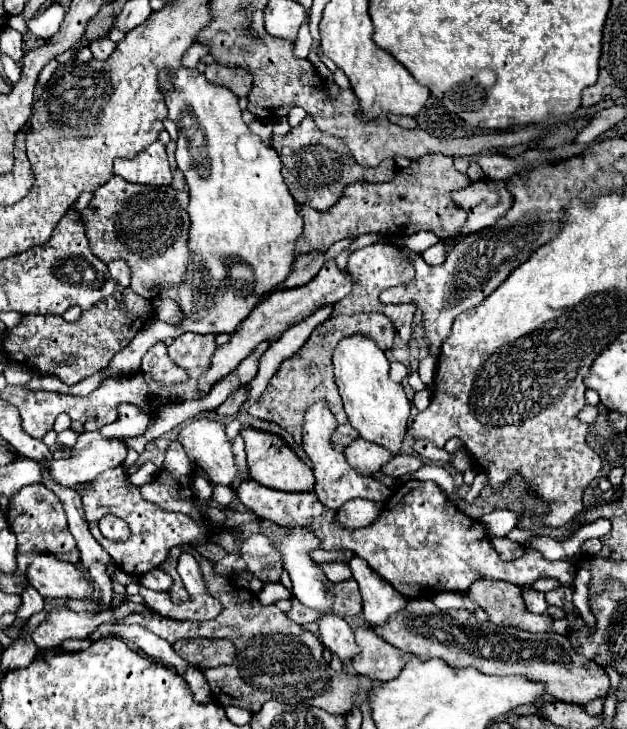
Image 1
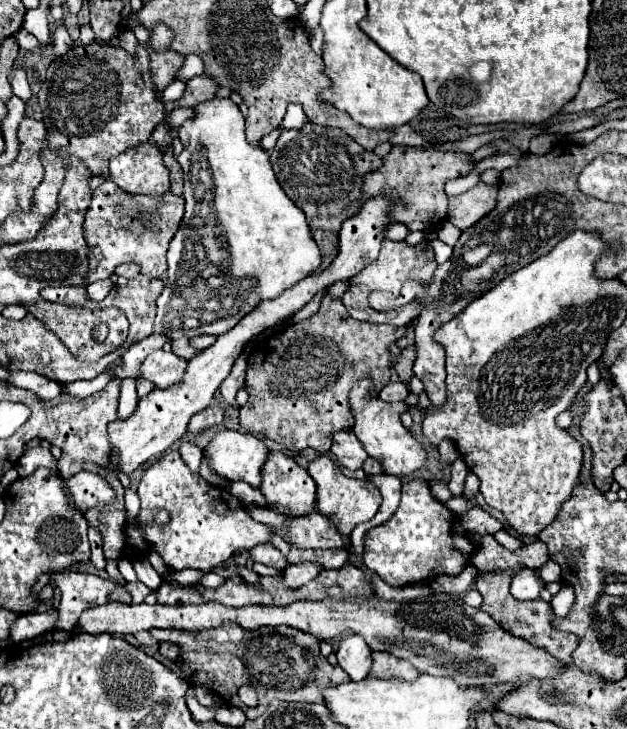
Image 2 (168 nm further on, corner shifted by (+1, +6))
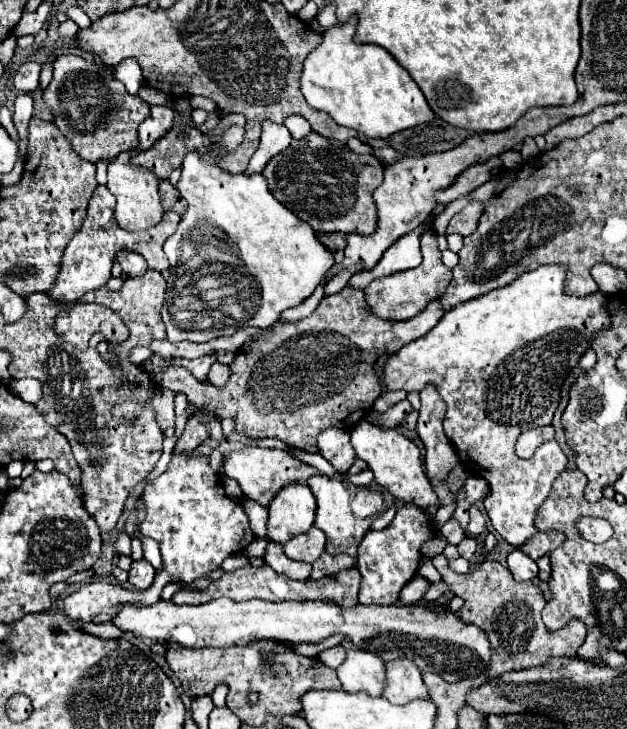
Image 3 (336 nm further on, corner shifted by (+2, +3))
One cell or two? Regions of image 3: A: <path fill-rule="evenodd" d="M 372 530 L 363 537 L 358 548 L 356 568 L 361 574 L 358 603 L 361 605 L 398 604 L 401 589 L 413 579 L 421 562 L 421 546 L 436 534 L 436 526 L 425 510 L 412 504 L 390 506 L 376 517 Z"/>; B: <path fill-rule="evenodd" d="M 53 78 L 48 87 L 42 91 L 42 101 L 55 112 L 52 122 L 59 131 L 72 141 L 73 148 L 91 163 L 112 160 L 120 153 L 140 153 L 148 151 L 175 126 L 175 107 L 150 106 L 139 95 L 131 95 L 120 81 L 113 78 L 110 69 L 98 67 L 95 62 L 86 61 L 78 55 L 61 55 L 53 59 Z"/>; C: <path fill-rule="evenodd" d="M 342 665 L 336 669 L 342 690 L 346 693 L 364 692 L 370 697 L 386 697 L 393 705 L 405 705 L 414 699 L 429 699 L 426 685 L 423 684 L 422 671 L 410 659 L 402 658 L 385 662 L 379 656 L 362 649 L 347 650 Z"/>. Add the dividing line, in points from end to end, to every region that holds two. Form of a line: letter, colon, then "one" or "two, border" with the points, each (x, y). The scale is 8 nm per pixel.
A: two, border (397, 506), (389, 524), (382, 529), (372, 530)
B: two, border (150, 106), (147, 116), (136, 129), (137, 146), (132, 152)
C: two, border (386, 662), (385, 679), (384, 695)

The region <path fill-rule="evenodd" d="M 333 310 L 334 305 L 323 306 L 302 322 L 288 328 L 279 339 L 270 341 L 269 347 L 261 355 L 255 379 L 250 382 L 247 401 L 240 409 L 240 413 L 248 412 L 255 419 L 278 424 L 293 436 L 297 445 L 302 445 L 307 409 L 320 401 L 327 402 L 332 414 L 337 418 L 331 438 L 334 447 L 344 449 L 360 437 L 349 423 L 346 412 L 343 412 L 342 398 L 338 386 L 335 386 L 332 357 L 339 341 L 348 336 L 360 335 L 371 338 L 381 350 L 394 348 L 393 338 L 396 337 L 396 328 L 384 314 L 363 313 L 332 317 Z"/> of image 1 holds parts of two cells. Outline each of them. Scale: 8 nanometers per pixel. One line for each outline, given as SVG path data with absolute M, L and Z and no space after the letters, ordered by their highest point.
M334 305L323 306L302 322L288 328L284 334L279 336L279 339L270 341L269 347L261 355L257 374L255 379L250 382L248 398L246 403L241 406L240 413L248 412L249 407L259 401L262 392L266 390L268 379L275 374L276 369L279 369L282 360L291 357L298 347L303 346L313 330L326 318L332 317L333 310Z
M380 313L326 318L313 330L311 336L308 336L303 346L298 347L291 357L282 360L279 369L276 369L275 374L268 379L266 390L262 392L259 401L249 407L248 414L255 419L278 424L293 436L295 444L302 445L304 417L307 409L317 402L325 401L337 418L336 428L332 431L332 444L338 449L344 449L348 444L353 443L353 440L360 436L349 423L346 412L343 412L342 398L339 395L338 386L335 386L332 357L339 341L354 335L369 337L378 348L387 351L394 348L393 338L396 337L396 328L387 316Z

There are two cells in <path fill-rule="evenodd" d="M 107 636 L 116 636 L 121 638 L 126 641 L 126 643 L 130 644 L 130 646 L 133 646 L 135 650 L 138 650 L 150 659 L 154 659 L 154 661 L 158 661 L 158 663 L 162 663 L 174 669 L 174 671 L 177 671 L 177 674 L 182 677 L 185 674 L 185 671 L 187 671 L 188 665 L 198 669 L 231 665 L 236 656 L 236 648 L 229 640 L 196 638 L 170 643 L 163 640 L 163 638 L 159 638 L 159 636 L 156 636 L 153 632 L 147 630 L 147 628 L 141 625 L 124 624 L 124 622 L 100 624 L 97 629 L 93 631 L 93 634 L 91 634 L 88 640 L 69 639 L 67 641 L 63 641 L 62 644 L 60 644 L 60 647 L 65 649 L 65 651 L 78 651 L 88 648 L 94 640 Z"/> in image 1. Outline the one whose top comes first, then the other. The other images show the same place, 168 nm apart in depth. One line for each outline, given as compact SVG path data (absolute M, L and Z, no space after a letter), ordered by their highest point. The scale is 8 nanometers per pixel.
M124 622L103 623L93 631L93 634L91 634L88 640L69 639L63 641L60 647L65 649L65 651L78 651L88 648L94 640L107 636L121 638L130 644L130 646L133 646L135 650L146 655L146 657L174 669L179 676L183 677L185 671L187 671L187 661L181 659L175 653L175 650L172 648L172 643L163 640L163 638L159 638L159 636L153 634L147 628L137 624L130 625L124 624Z
M188 639L172 643L172 648L181 659L194 668L213 668L231 665L236 648L225 639Z

